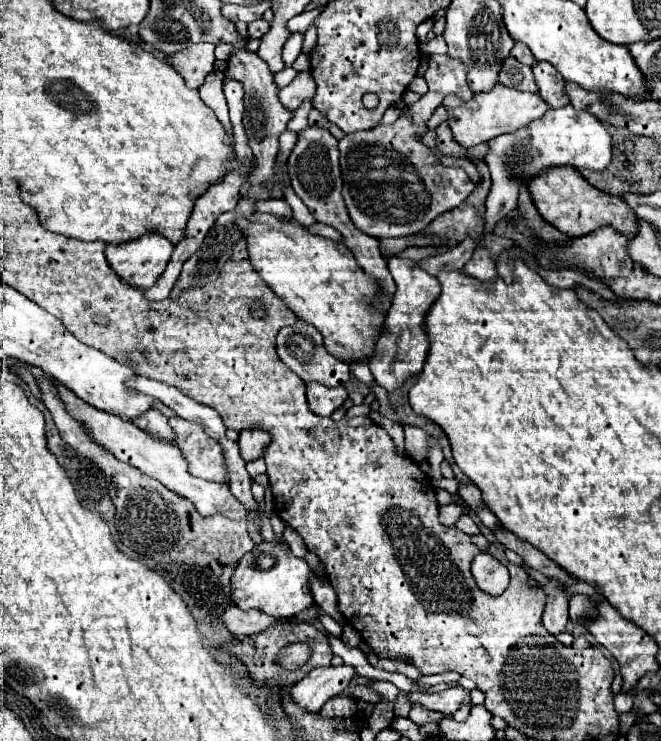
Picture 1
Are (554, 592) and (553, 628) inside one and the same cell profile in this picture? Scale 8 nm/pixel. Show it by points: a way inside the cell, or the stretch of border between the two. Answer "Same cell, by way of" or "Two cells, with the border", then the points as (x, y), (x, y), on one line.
Same cell, by way of (554, 628)

